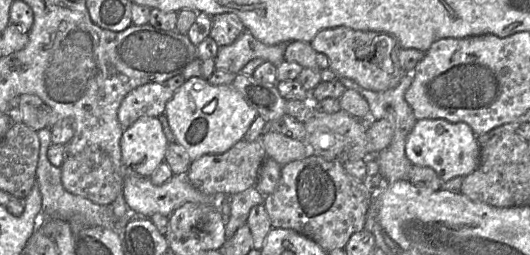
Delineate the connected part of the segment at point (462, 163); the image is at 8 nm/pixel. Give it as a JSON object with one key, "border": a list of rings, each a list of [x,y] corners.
{"border":[[[420,119],[406,137],[405,153],[413,165],[430,167],[442,182],[467,176],[480,166],[481,146],[469,125],[445,119]]]}

